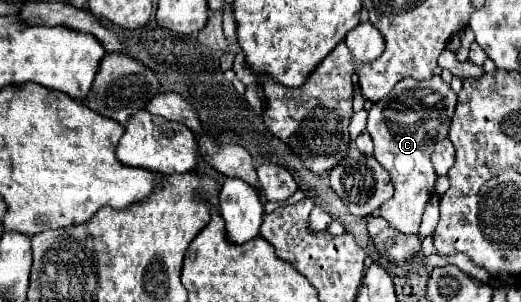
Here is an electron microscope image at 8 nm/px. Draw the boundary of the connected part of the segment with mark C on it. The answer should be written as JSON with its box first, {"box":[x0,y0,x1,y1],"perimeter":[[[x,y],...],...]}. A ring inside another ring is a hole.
{"box":[367,75,457,235],"perimeter":[[[435,75],[433,79],[425,79],[425,81],[417,81],[413,77],[407,77],[407,79],[399,81],[395,85],[395,89],[387,97],[383,97],[383,101],[373,103],[373,107],[369,109],[367,131],[369,131],[369,135],[373,137],[373,143],[375,143],[375,159],[389,171],[391,181],[395,185],[395,195],[381,207],[381,217],[393,229],[399,229],[405,235],[413,235],[413,233],[419,231],[423,209],[435,193],[437,173],[431,165],[431,153],[433,153],[437,141],[443,141],[447,137],[455,105],[457,105],[457,95],[453,93],[451,85],[447,85],[439,75]]]}

